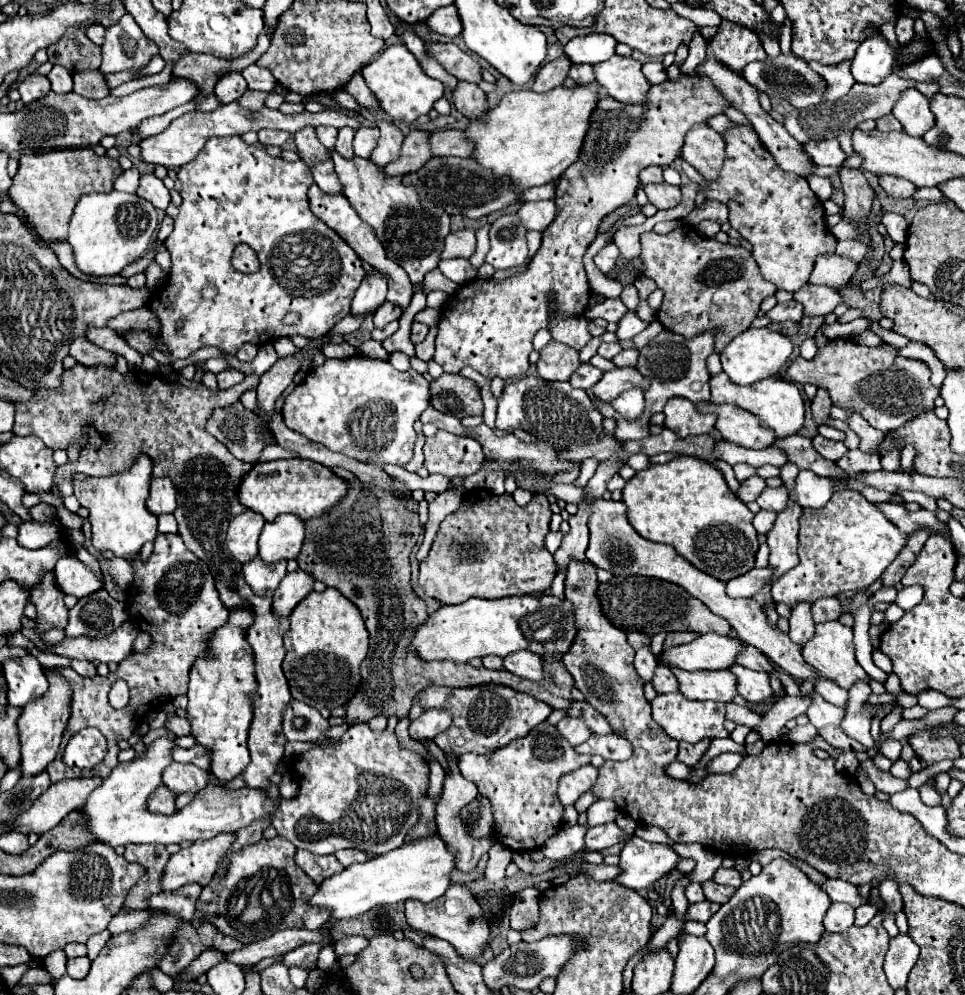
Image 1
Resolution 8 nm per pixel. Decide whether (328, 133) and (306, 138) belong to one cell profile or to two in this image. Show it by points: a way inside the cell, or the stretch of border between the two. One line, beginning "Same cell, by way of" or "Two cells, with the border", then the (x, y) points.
Two cells, with the border (315, 127), (318, 140), (320, 140), (320, 142), (324, 144), (324, 146), (328, 148), (328, 150), (331, 151)

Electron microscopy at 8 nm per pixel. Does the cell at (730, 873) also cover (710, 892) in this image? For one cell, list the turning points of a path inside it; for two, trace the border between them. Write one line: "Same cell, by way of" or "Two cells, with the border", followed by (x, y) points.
Two cells, with the border (711, 879), (713, 880), (713, 883), (721, 884), (724, 886), (731, 886), (737, 889)

